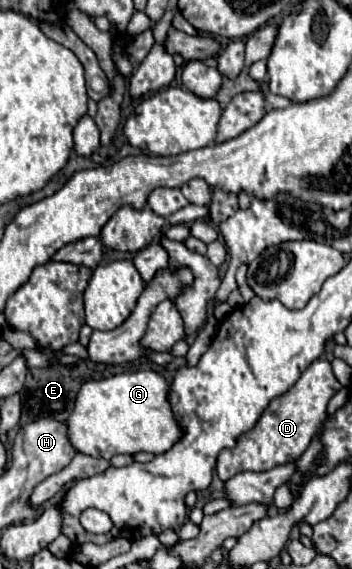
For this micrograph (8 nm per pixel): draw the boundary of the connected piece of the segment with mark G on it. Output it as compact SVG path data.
M151 369L87 381L75 399L75 409L67 423L69 441L73 441L79 453L103 459L121 453L135 455L139 451L161 455L183 437L183 429L173 415L169 393L171 385L165 375Z

